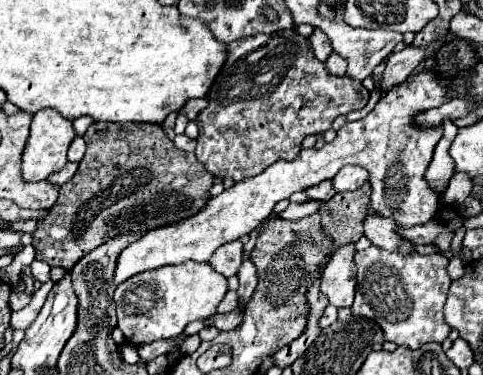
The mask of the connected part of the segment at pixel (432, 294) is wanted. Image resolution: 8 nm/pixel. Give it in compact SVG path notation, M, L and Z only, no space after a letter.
M368 247L356 251L354 263L358 267L356 299L352 313L374 319L382 329L386 341L418 349L424 343L442 343L450 335L450 327L444 321L444 301L452 279L446 273L448 259L444 255L410 255L400 257L398 253Z

